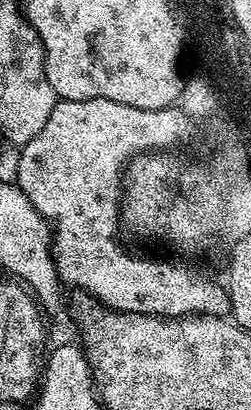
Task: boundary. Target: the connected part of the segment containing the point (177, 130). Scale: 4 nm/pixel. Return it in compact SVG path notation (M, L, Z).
M60 99L54 105L50 113L50 121L46 121L46 126L42 128L42 133L34 137L30 142L23 144L19 148L20 160L18 161L18 179L16 186L30 197L34 209L52 228L52 258L57 265L59 272L63 272L63 280L66 288L81 287L85 296L91 297L95 302L105 306L110 311L125 311L126 313L136 313L138 315L158 315L165 319L183 319L190 315L223 315L229 314L228 292L223 282L215 283L208 275L200 275L184 263L171 263L168 259L139 259L136 255L124 251L122 244L116 240L116 234L122 226L122 180L126 175L126 168L137 155L147 153L153 149L162 149L165 143L175 142L181 139L188 131L188 121L184 115L176 114L167 107L162 109L134 109L134 105L118 105L118 101L106 101L105 99L87 99L86 101L70 101Z

